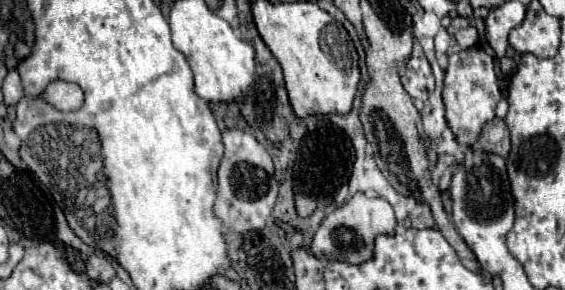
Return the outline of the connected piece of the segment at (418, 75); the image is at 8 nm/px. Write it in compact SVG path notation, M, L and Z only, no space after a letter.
M410 57L402 75L402 85L414 99L428 101L434 91L434 75L426 57Z

